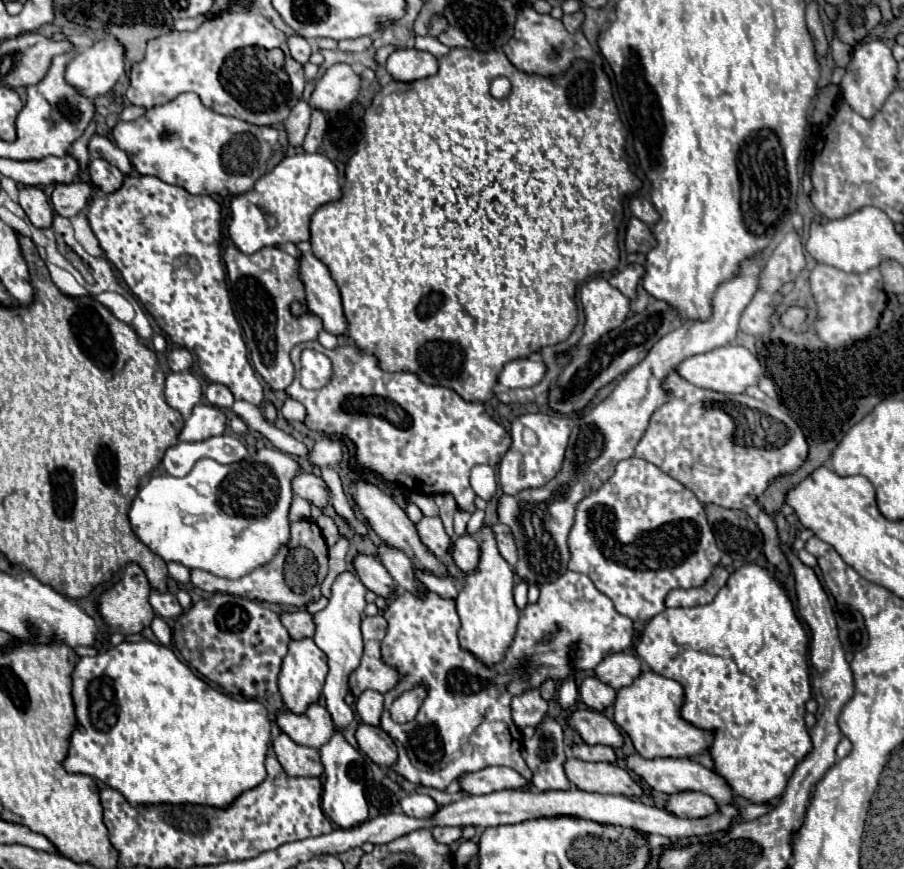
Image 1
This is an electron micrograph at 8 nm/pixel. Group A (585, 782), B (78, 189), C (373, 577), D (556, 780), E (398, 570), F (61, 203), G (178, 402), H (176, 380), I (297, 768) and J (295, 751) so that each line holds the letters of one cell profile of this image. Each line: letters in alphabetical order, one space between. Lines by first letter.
A
B F
C
D
E
G H
I J

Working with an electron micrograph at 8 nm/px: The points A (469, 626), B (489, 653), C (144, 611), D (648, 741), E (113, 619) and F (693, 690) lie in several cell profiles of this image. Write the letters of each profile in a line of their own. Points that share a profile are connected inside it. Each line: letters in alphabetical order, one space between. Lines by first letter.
A B
C E
D
F

